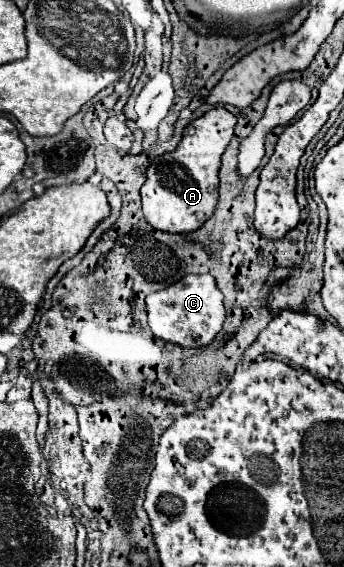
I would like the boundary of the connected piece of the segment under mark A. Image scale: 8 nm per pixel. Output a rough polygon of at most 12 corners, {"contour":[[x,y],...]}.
{"contour":[[212,108],[154,158],[140,190],[154,230],[214,214],[234,114]]}

